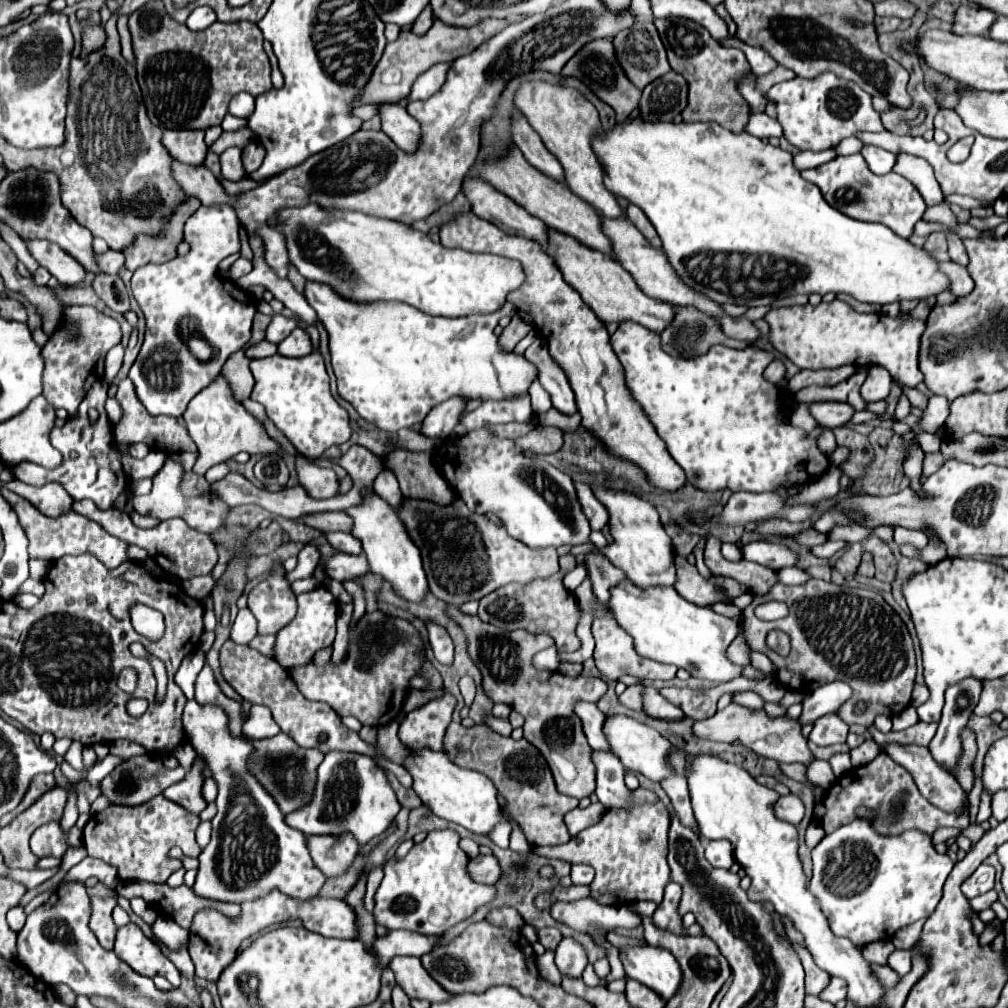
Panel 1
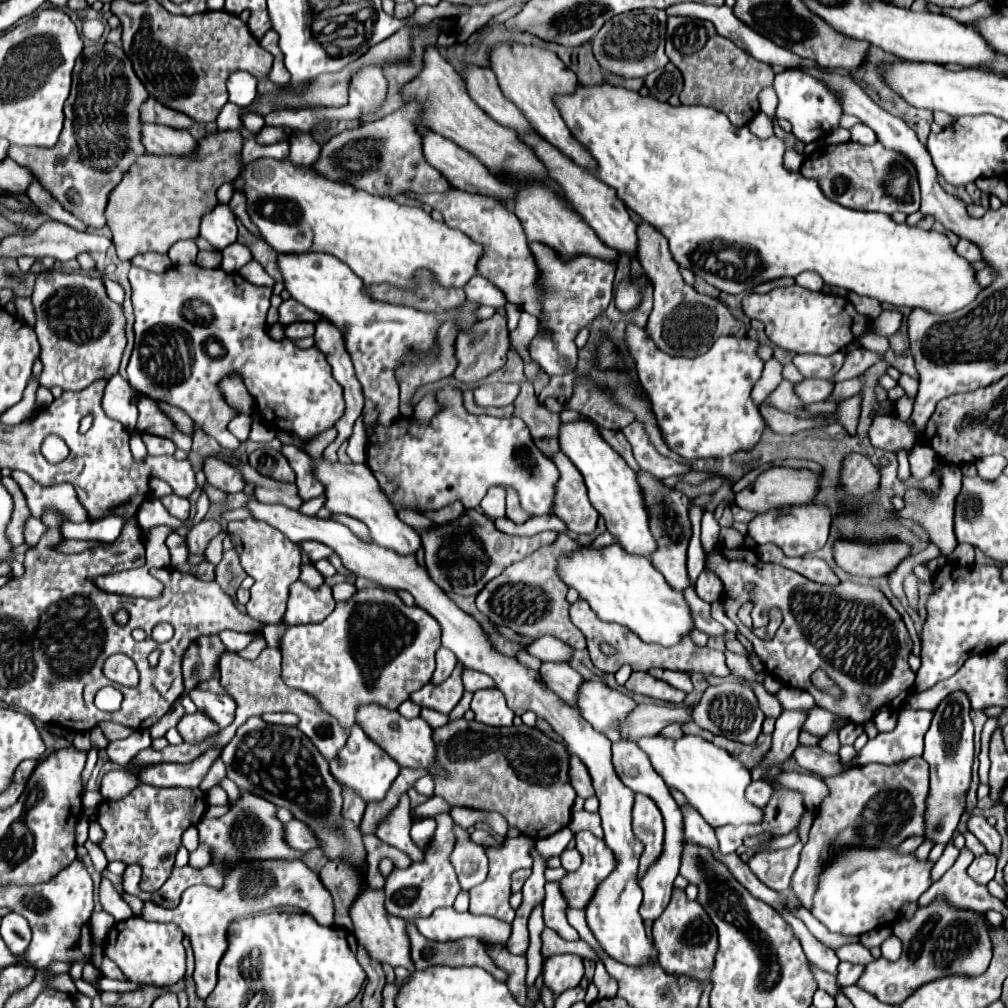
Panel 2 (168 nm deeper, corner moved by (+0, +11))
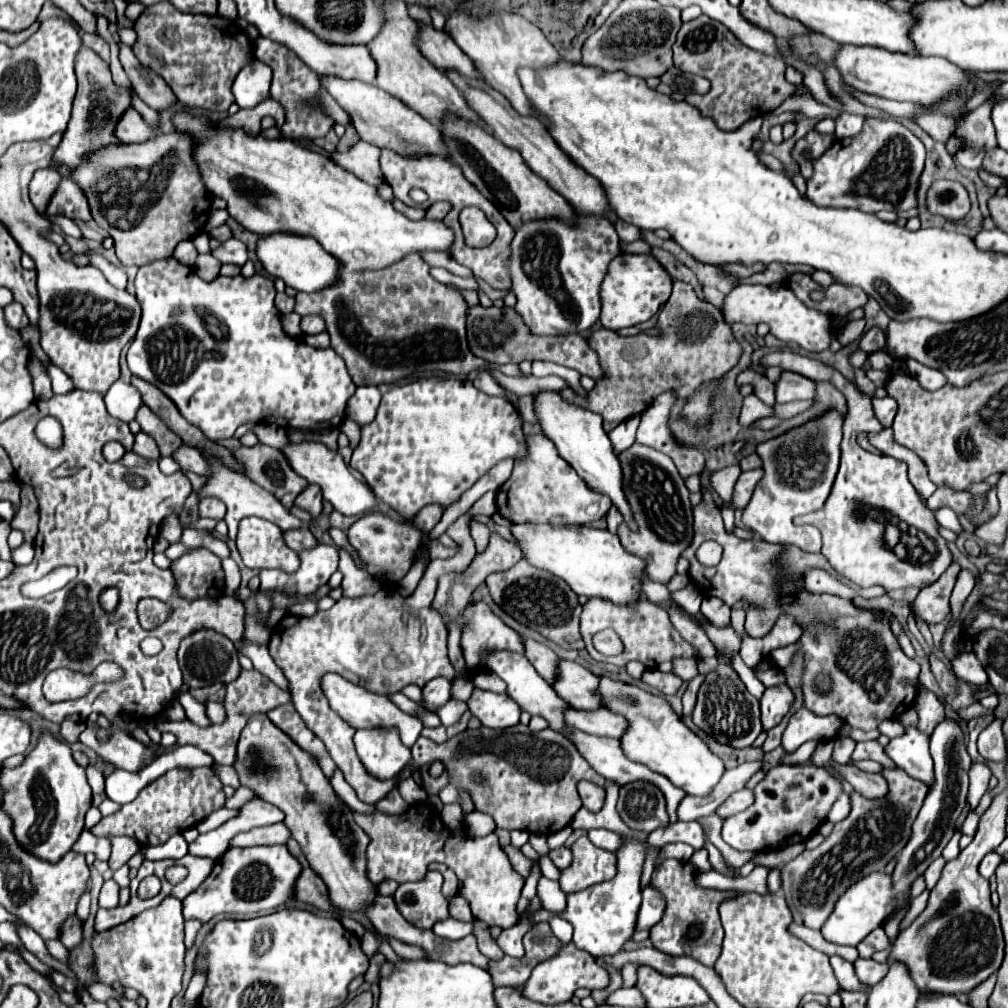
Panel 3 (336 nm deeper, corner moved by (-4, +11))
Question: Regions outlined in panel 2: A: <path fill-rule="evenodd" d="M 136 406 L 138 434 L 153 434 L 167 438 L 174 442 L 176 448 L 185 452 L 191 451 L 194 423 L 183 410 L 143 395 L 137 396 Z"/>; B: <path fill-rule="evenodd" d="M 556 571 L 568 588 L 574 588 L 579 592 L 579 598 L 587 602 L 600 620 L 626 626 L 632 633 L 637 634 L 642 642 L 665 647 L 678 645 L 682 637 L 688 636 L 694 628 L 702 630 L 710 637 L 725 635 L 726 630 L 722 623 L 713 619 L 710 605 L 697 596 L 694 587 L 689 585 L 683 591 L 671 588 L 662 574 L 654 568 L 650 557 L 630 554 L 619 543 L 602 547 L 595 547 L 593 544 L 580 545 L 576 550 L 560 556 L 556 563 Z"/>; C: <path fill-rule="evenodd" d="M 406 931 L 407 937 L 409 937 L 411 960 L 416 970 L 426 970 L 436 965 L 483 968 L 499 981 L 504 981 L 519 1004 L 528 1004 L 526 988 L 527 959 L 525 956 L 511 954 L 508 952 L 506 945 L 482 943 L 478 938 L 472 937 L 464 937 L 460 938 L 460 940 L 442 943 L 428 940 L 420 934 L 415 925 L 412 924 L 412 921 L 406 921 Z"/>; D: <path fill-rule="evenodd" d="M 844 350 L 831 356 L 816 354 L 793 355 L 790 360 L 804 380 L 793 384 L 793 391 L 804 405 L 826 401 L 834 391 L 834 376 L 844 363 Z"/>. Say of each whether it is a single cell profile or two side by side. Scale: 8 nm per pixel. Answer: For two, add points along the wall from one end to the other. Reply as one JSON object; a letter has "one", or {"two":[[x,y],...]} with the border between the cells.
{"A":{"two":[[158,402],[158,406],[172,423],[180,431],[187,433],[191,437]]},"B":{"two":[[681,591],[680,593],[690,611],[694,627]]},"C":{"two":[[484,943],[484,950],[490,959],[506,974],[505,980]]},"D":{"two":[[804,379],[819,378],[832,382]]}}

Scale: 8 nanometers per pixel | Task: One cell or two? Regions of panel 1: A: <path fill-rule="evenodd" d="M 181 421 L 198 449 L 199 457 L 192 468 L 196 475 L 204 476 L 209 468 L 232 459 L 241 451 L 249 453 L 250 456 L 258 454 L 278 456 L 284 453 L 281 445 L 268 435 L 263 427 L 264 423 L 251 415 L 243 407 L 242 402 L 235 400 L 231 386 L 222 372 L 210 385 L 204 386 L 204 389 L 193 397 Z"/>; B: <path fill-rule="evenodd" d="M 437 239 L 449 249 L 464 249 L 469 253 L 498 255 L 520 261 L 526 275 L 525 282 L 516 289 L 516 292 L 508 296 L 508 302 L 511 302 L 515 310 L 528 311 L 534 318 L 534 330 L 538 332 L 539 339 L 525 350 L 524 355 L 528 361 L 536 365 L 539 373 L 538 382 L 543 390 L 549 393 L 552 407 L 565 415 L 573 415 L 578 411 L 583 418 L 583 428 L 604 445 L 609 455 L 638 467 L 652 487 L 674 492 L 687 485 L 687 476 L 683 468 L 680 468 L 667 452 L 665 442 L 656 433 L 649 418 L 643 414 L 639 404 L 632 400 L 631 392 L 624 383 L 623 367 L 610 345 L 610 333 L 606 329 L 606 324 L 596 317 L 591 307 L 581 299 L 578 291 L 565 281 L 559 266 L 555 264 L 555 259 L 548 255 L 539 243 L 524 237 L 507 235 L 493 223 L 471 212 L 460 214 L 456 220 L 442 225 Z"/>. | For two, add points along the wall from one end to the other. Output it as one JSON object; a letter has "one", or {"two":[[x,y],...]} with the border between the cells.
{"A":"one","B":{"two":[[539,339],[541,338],[545,341],[548,353],[566,375],[578,410]]}}

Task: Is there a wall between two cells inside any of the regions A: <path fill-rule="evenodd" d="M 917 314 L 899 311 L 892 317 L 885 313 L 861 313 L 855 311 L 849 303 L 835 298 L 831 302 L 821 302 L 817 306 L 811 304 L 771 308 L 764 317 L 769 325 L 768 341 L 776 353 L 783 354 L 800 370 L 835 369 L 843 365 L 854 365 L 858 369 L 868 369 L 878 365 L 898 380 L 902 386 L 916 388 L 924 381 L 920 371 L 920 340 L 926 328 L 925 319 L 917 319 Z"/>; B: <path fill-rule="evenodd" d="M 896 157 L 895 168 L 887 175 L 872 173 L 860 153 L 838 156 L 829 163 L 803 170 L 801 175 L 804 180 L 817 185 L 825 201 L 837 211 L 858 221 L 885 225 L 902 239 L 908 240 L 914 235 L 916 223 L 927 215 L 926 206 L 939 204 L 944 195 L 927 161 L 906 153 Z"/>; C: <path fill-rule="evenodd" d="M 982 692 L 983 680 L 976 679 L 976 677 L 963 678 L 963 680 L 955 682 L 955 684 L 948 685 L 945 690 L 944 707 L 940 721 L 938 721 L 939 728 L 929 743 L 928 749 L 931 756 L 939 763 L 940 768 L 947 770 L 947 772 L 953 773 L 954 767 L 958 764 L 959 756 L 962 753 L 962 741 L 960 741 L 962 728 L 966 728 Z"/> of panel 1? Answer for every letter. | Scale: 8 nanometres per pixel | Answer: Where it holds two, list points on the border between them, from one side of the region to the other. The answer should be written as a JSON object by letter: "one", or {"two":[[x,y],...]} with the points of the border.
{"A":"one","B":{"two":[[893,172],[904,176],[922,196],[926,205]]},"C":"one"}

